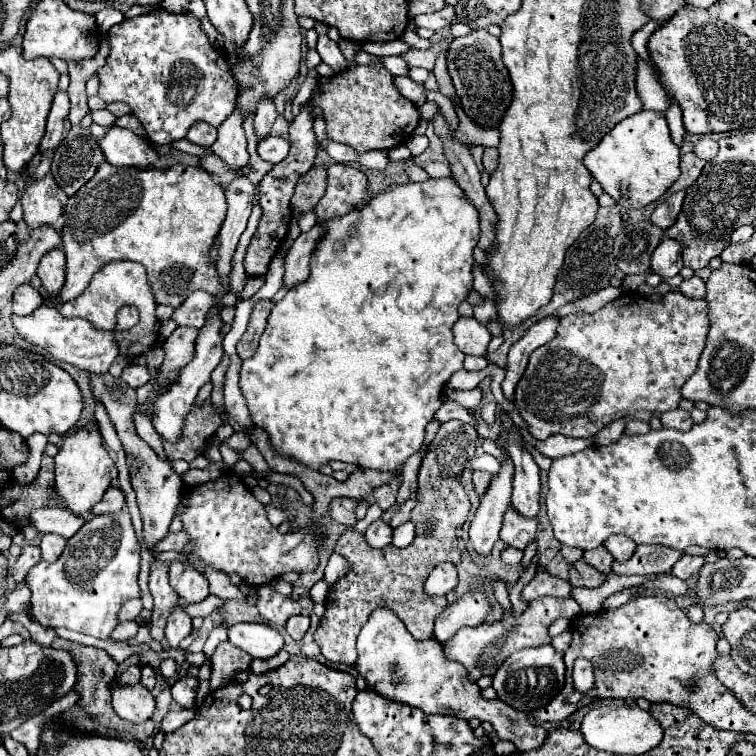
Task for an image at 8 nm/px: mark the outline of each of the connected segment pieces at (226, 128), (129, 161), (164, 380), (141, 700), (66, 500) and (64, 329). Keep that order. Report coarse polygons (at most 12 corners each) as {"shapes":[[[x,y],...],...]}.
{"shapes":[[[239,109],[219,127],[213,155],[239,171],[249,163]],[[109,127],[99,139],[117,167],[149,167],[159,155],[133,131]],[[177,327],[163,343],[165,359],[159,385],[141,405],[151,419],[151,399],[179,379],[179,371],[193,359],[195,327]],[[141,683],[115,685],[113,709],[125,721],[143,723],[155,697]],[[91,423],[55,457],[55,497],[89,517],[117,469]],[[41,305],[11,315],[19,335],[57,361],[107,373],[115,335]]]}

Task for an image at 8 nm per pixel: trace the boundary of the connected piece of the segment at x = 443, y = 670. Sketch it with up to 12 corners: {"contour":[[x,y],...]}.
{"contour":[[387,607],[357,637],[355,669],[427,715],[489,721],[521,753],[543,727],[483,699],[437,639],[413,639]]}

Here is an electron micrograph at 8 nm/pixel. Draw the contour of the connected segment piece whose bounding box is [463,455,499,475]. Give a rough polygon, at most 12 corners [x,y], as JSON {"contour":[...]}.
{"contour":[[493,455],[477,457],[463,465],[465,469],[485,469],[491,475],[499,471]]}

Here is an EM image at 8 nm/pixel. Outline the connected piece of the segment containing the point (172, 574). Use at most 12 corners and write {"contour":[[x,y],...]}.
{"contour":[[171,563],[169,579],[187,603],[209,595],[207,579],[191,567]]}

